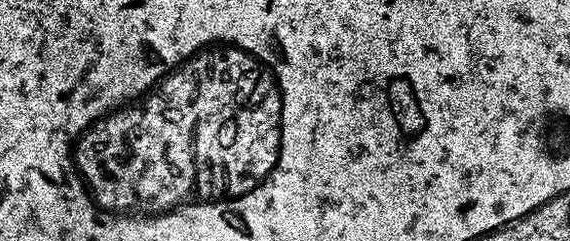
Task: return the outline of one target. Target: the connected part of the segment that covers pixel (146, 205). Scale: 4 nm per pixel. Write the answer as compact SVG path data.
M217 37L215 39L206 39L201 45L201 49L197 49L197 53L190 59L184 59L174 71L163 76L146 95L142 96L138 101L132 101L126 107L118 107L116 111L112 111L109 115L102 115L96 119L91 126L83 130L82 135L67 135L67 143L63 143L63 151L67 151L67 167L71 167L71 175L80 175L91 198L95 200L96 207L112 213L162 213L164 211L173 211L176 207L188 201L214 201L217 199L236 199L245 193L253 193L259 191L259 187L267 187L267 179L271 179L271 175L275 175L275 171L279 171L279 162L283 159L283 110L287 107L287 95L283 92L283 79L279 79L279 71L275 71L275 66L267 63L267 59L263 59L263 55L259 55L259 51L251 51L251 47L243 47L243 43L238 43L235 39L223 39Z

